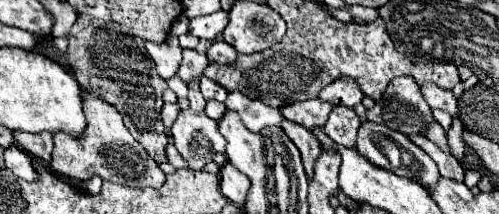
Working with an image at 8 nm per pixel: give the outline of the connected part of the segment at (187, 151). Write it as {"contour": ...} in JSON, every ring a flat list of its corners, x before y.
{"contour":[[182,110,170,128,172,142,190,164,192,170,202,170,216,152,224,152,226,140,218,132,218,124,204,112]]}

